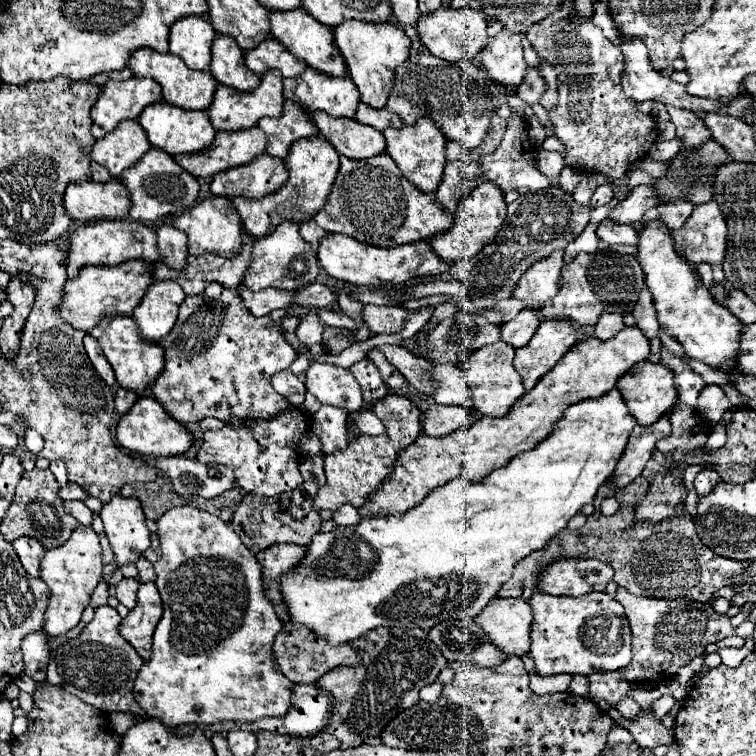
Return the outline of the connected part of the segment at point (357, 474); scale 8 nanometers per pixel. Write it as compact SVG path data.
M388 394L386 398L378 400L372 410L374 410L374 414L378 418L382 418L382 424L384 424L386 432L380 434L380 436L362 434L362 436L354 438L346 450L340 450L336 454L328 454L326 456L324 472L326 472L326 480L328 482L326 482L324 488L318 490L318 496L314 500L314 508L316 510L328 508L328 510L334 512L346 502L350 502L352 506L360 508L368 500L368 496L378 488L378 484L388 476L388 472L392 472L398 452L402 448L414 444L414 440L422 432L420 410L406 396Z

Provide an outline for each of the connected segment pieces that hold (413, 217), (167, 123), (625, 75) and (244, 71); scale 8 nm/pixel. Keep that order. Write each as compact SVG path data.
M378 154L368 160L340 156L340 172L328 202L314 220L326 232L346 234L364 244L400 246L430 240L436 234L446 232L452 226L454 216L438 204L434 194L424 194L412 186L388 154Z
M158 102L148 106L138 122L142 124L144 132L148 134L148 140L152 146L168 152L170 156L176 154L192 154L192 152L202 152L204 148L208 148L216 136L216 130L210 124L210 118L204 110L184 110L178 106L170 106L166 102Z
M622 36L620 38L622 42L622 54L624 54L624 72L622 72L622 90L626 96L630 96L632 100L654 100L654 102L662 102L662 104L674 104L676 108L686 108L686 110L692 110L692 112L716 112L716 114L728 114L728 116L734 116L734 118L742 118L744 112L750 108L750 96L738 96L734 98L728 106L720 106L718 102L714 100L704 100L704 98L696 98L696 96L688 96L684 92L684 86L682 84L676 84L672 82L670 78L664 78L660 76L648 62L648 48L646 44L638 38L638 36Z
M218 34L214 38L210 74L220 84L226 84L244 92L256 90L260 86L260 76L246 68L244 52L236 44L236 40L226 34Z

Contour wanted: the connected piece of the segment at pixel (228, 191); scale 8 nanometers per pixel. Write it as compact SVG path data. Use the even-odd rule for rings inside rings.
M260 154L248 164L218 172L212 178L210 190L214 196L264 198L282 188L286 180L288 172L284 160Z

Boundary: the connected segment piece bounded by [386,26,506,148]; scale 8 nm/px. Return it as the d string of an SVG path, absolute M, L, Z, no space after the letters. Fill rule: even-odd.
M414 26L404 28L406 36L410 38L410 56L408 60L396 70L396 80L392 94L388 98L386 108L396 112L406 126L416 124L418 118L430 118L442 130L448 140L456 140L466 148L476 148L484 140L488 126L490 132L504 132L506 120L494 116L494 98L488 92L484 82L484 74L468 60L462 62L446 62L432 56L420 42L418 32Z

